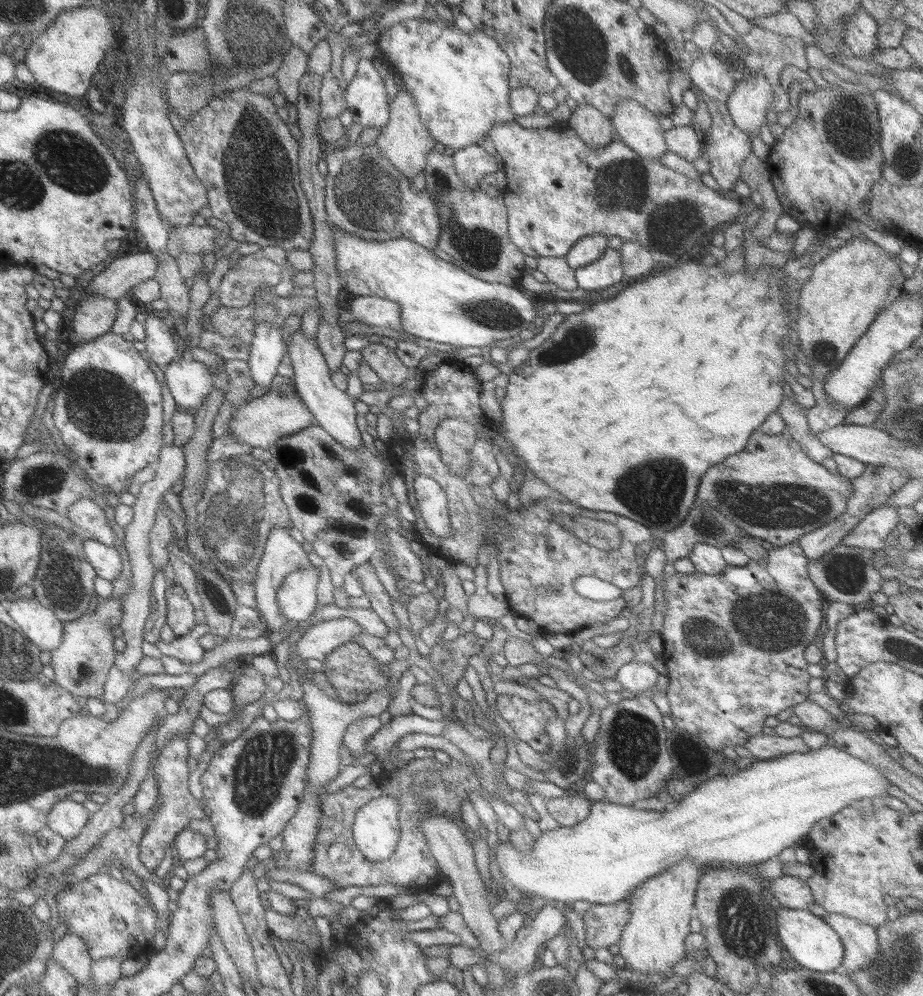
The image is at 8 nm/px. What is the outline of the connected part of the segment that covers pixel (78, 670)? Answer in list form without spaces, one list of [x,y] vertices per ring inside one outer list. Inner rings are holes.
[[[124,594],[119,597],[109,597],[107,602],[97,604],[94,610],[82,614],[78,620],[72,620],[64,624],[64,636],[60,646],[51,651],[51,667],[54,670],[54,684],[60,685],[62,688],[68,690],[76,700],[78,698],[101,698],[104,690],[104,683],[108,676],[110,667],[114,665],[116,660],[116,649],[114,648],[114,635],[112,629],[114,627],[120,627],[120,615],[122,615],[122,599]]]

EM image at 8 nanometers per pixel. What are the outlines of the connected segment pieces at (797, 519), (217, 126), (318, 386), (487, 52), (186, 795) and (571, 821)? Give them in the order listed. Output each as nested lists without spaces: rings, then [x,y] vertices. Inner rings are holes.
[[[759,429],[750,434],[746,446],[740,452],[712,466],[702,476],[698,486],[698,500],[702,506],[718,508],[718,512],[730,522],[734,522],[742,532],[750,534],[755,540],[767,540],[773,547],[794,542],[803,534],[819,529],[840,514],[844,514],[850,493],[852,486],[848,478],[832,474],[822,464],[812,462],[788,432],[770,436]]]
[[[236,90],[228,92],[222,95],[216,95],[208,105],[202,107],[196,114],[192,116],[188,121],[180,116],[174,114],[172,111],[169,114],[170,122],[174,127],[174,130],[180,136],[184,150],[194,168],[194,174],[196,178],[202,182],[204,188],[206,188],[206,196],[208,196],[208,208],[212,210],[212,214],[216,220],[224,222],[228,228],[230,228],[230,234],[226,235],[218,229],[197,229],[197,228],[188,228],[180,229],[179,231],[170,232],[168,235],[168,243],[166,243],[166,254],[172,256],[176,259],[176,256],[180,252],[190,252],[190,254],[210,254],[214,250],[214,244],[216,244],[215,238],[224,238],[226,242],[230,240],[236,240],[236,242],[248,242],[248,244],[258,244],[258,246],[280,246],[286,252],[288,250],[308,250],[310,242],[314,236],[314,221],[312,220],[312,213],[310,212],[307,198],[304,196],[303,190],[301,188],[301,182],[299,177],[299,166],[298,166],[298,157],[299,157],[299,141],[294,138],[288,129],[288,123],[282,121],[276,113],[277,106],[274,105],[272,99],[269,95],[266,94],[256,94],[250,93],[247,90]]]
[[[294,332],[287,343],[287,353],[292,360],[294,375],[292,386],[296,394],[304,402],[304,405],[312,414],[312,425],[318,425],[323,428],[332,438],[344,449],[356,451],[365,443],[369,443],[366,436],[362,436],[357,423],[357,411],[354,408],[355,400],[352,400],[346,391],[338,388],[333,383],[333,376],[330,368],[324,360],[324,355],[320,353],[317,338],[311,340],[303,332]]]
[[[420,18],[398,22],[389,30],[386,28],[382,34],[378,34],[373,41],[380,46],[380,57],[389,62],[391,71],[401,78],[408,93],[414,97],[420,120],[432,138],[444,147],[457,151],[472,144],[478,145],[494,124],[515,122],[517,116],[512,112],[509,97],[512,89],[509,85],[510,60],[492,36],[478,30],[472,35],[466,34],[454,23],[442,18],[432,22]]]
[[[192,729],[182,736],[176,736],[173,740],[165,743],[164,749],[157,758],[155,776],[159,780],[159,790],[161,796],[158,804],[159,810],[155,813],[155,818],[151,819],[146,828],[138,850],[140,862],[146,866],[150,872],[162,872],[169,858],[169,848],[173,846],[173,841],[182,830],[189,828],[191,820],[205,819],[207,817],[204,802],[202,799],[196,800],[189,792],[188,779],[192,770],[188,765],[189,750],[186,739],[192,734]]]
[[[571,794],[567,798],[546,800],[548,813],[560,827],[572,827],[588,816],[594,800],[583,798],[582,794]]]

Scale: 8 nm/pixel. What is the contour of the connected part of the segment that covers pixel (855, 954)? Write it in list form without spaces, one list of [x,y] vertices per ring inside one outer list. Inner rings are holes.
[[[829,914],[823,918],[832,930],[836,931],[844,944],[844,959],[836,973],[850,974],[864,967],[870,968],[876,964],[880,946],[876,940],[876,929],[839,914]]]

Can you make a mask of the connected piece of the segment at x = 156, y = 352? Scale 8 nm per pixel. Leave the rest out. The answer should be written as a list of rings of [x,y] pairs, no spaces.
[[[150,313],[145,318],[145,321],[142,321],[146,329],[146,339],[143,341],[145,352],[158,367],[166,368],[178,358],[177,344],[168,326],[160,318]]]

